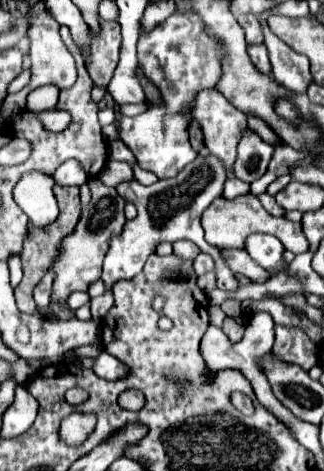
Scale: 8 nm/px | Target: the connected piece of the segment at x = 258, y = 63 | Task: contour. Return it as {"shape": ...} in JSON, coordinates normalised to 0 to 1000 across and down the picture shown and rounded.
{"shape":[[[778,93],[765,98],[765,119],[778,127],[778,136],[809,153],[809,157],[833,157],[833,127],[827,127],[827,110],[815,93]]]}

